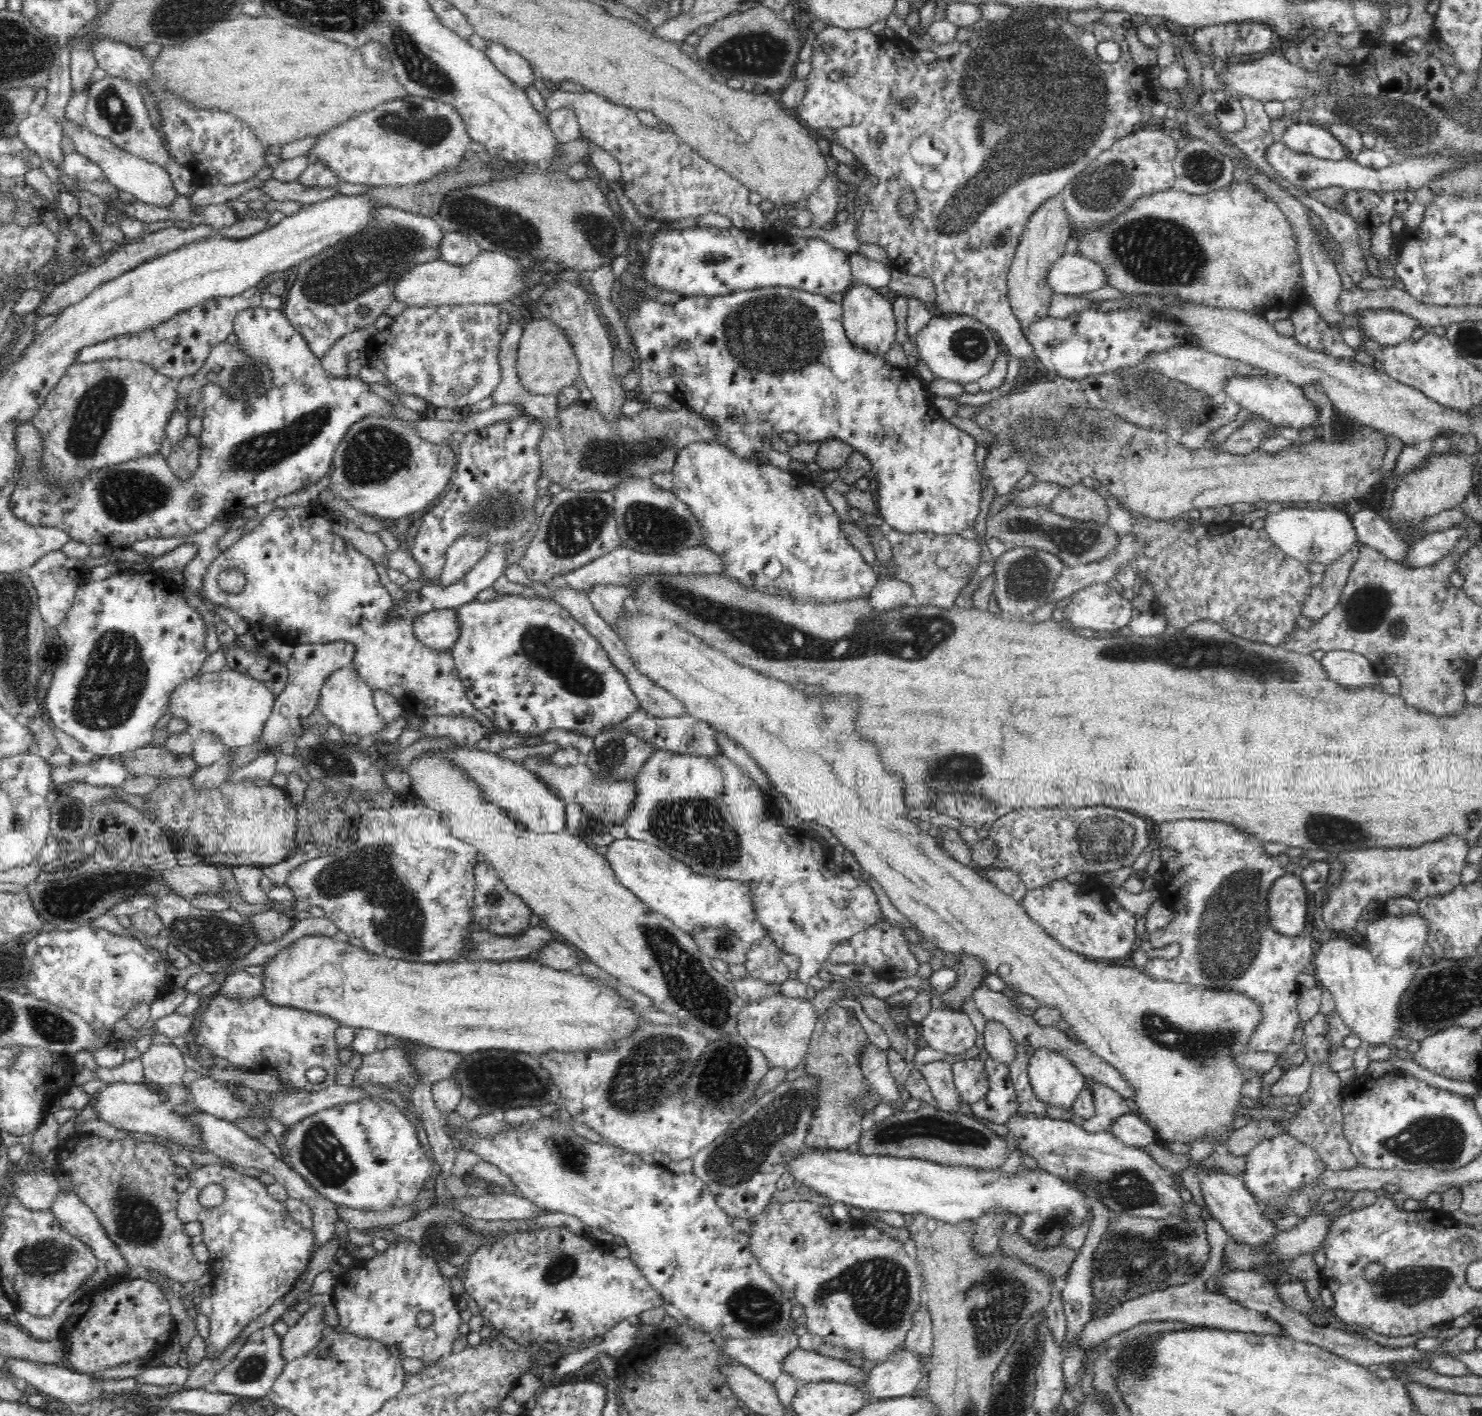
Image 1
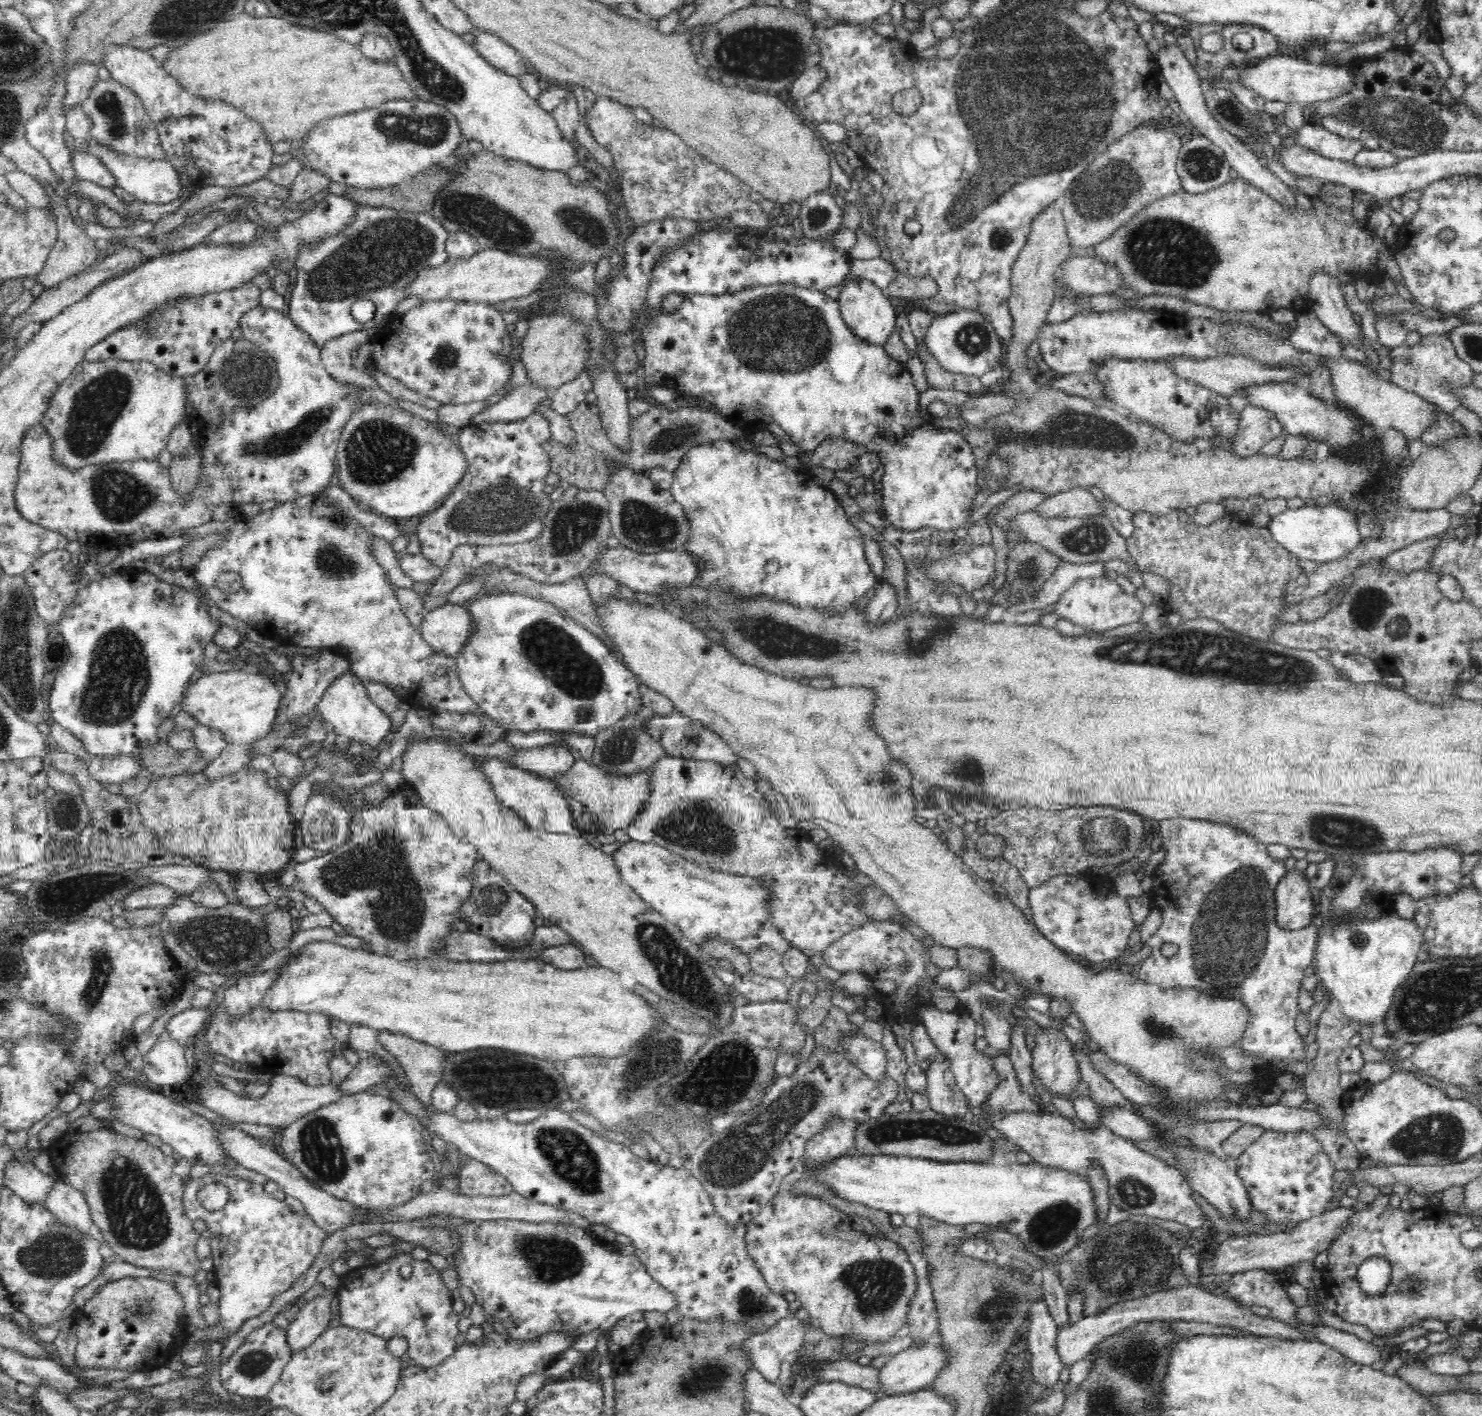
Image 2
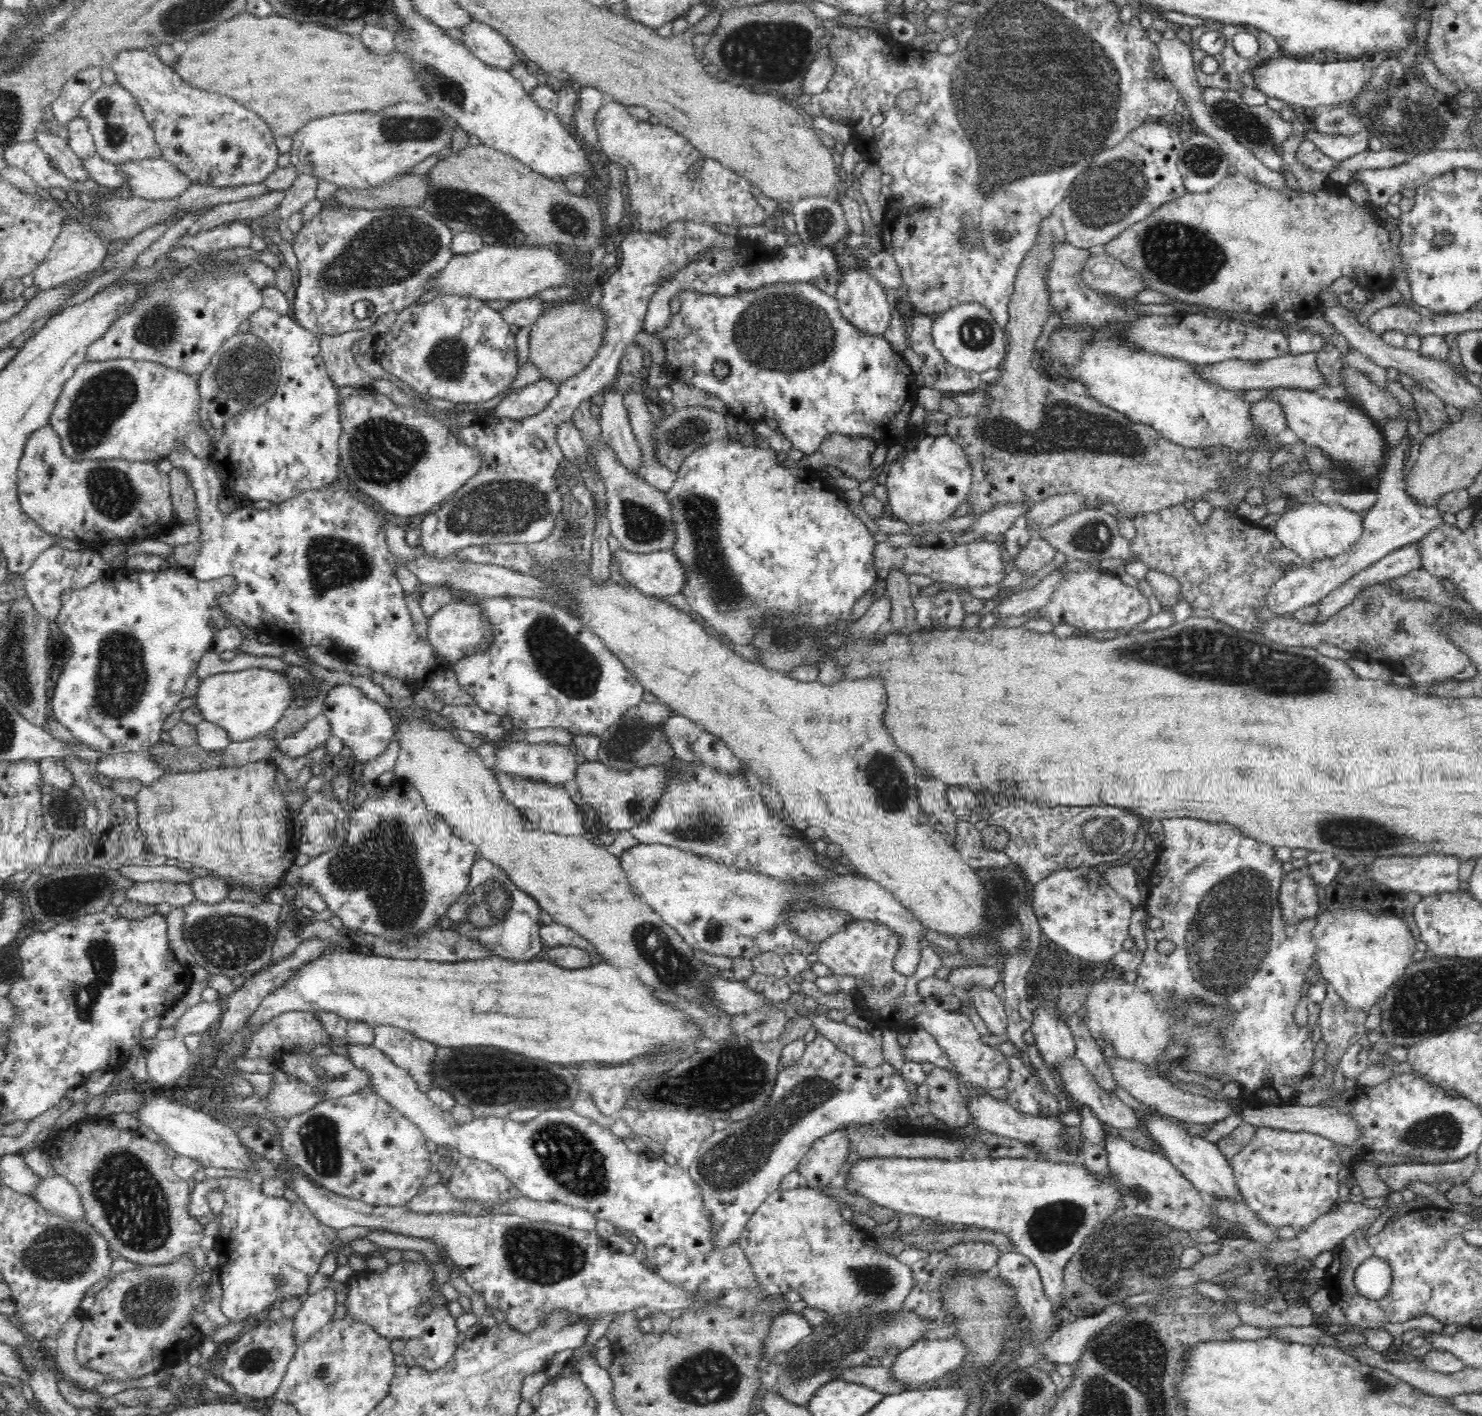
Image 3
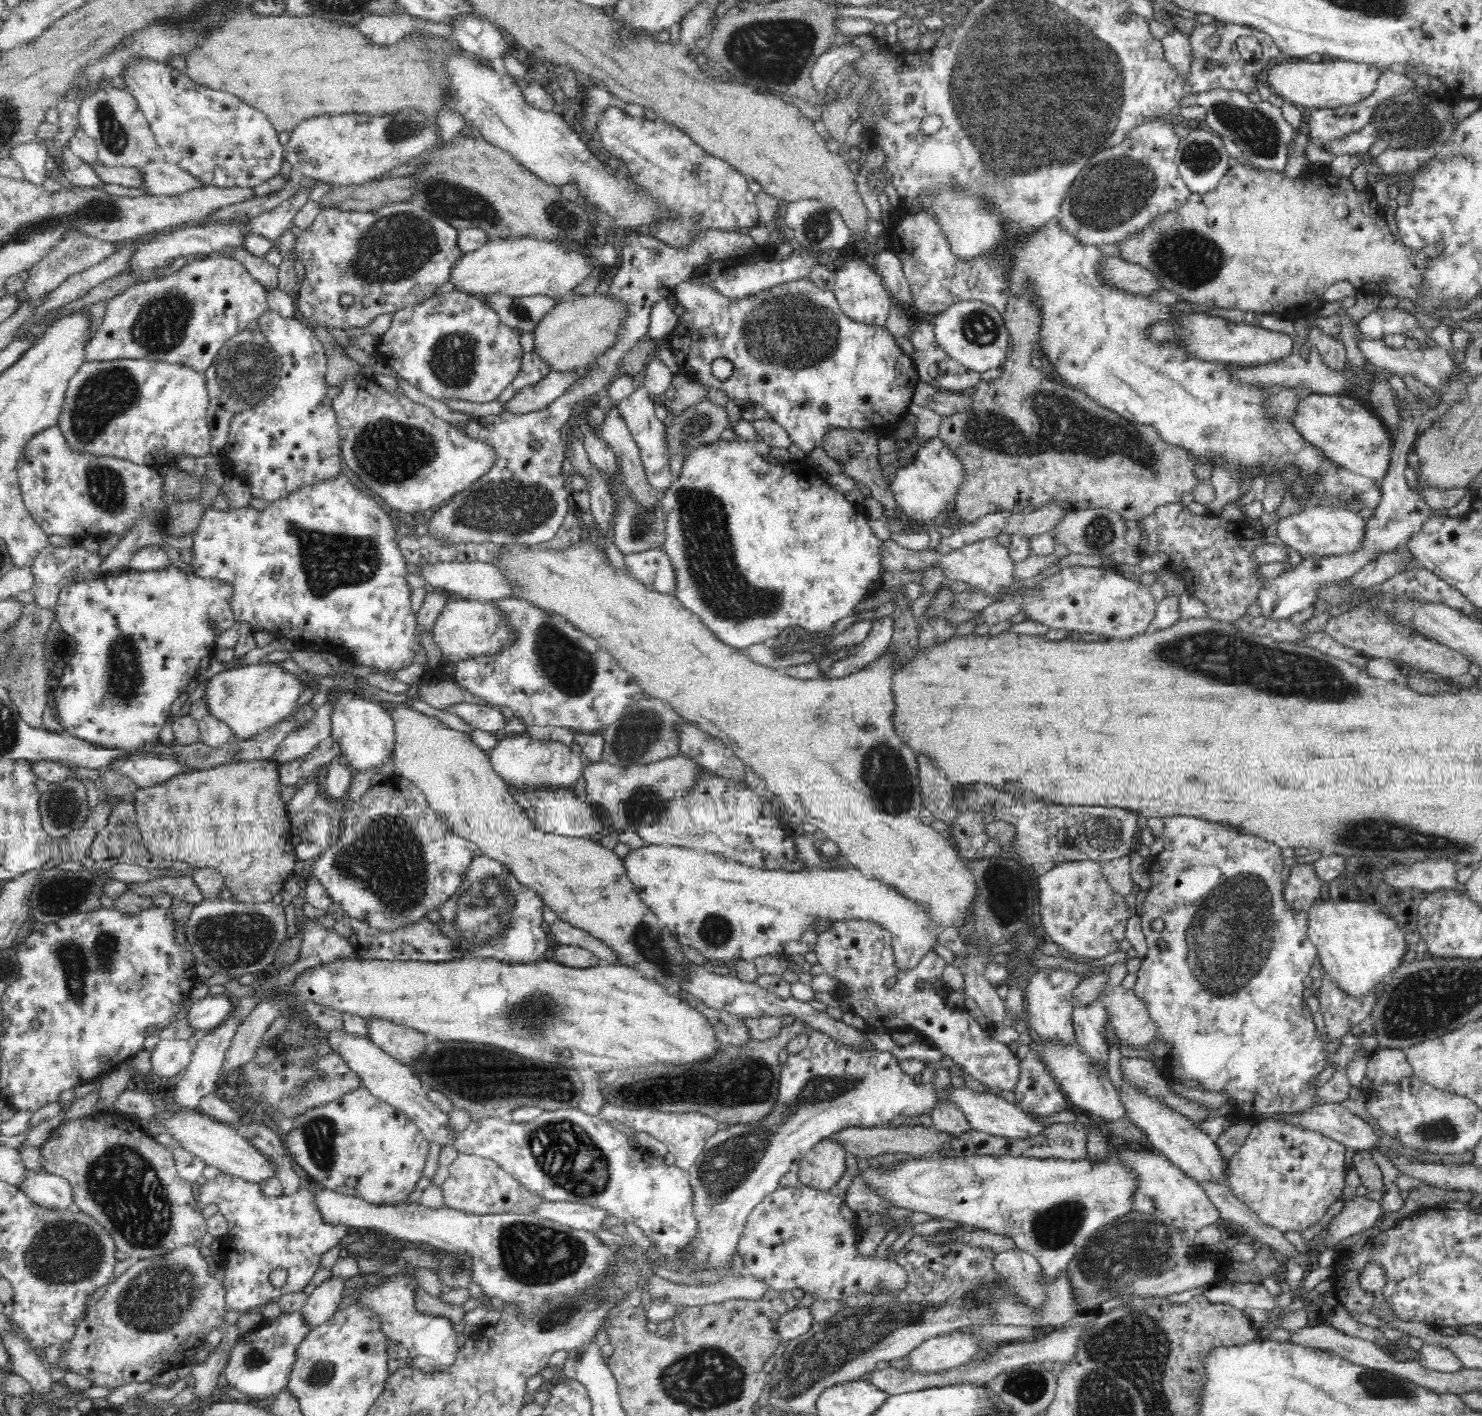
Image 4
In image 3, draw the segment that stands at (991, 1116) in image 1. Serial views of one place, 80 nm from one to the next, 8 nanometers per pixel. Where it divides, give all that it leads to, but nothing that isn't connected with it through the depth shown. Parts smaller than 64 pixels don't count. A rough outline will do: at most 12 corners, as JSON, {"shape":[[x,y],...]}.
{"shape":[[1012,1055],[1004,1102],[1044,1117],[1060,1116],[1060,1100],[1034,1065]]}

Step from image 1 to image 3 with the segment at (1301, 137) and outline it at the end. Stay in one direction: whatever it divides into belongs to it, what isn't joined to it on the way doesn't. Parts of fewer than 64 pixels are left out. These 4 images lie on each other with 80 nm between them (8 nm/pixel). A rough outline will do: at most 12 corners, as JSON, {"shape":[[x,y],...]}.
{"shape":[[1366,126],[1356,134],[1304,135],[1323,154],[1340,162],[1368,151],[1372,137]]}

